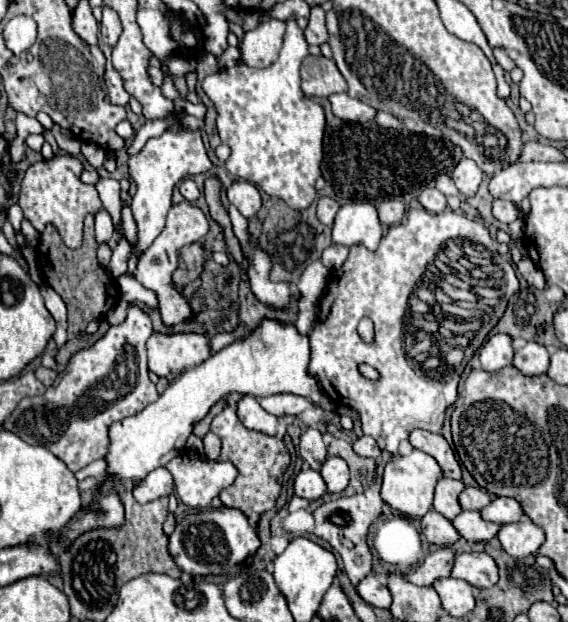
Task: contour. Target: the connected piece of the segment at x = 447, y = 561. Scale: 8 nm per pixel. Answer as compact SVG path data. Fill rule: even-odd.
M438 548L436 552L428 554L414 572L406 574L406 580L416 586L432 586L434 580L450 576L452 566L454 566L452 548Z

